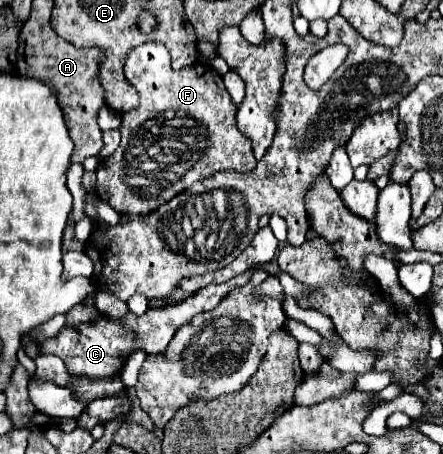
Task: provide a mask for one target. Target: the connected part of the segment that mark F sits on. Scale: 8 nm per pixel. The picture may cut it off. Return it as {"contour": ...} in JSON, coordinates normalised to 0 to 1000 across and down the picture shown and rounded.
{"contour":[[[327,95],[314,108],[300,108],[296,126],[287,126],[282,170],[291,170],[291,178],[314,196],[318,222],[309,240],[296,240],[273,258],[273,319],[219,368],[219,425],[260,465],[327,474],[485,377],[576,372],[580,350],[571,341],[571,315],[535,284],[535,231],[521,222],[521,209],[503,187],[503,170],[481,152],[481,143],[449,139],[391,156],[381,148],[377,108],[359,95]]]}

